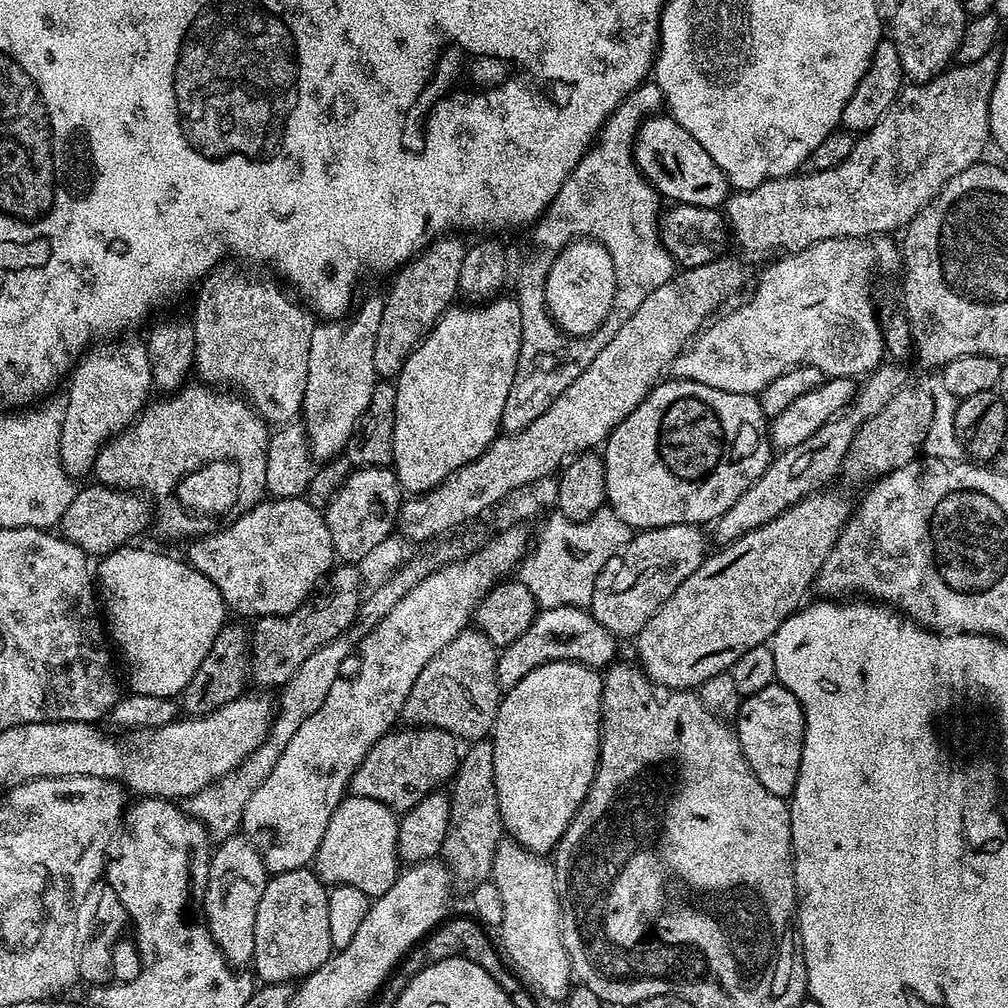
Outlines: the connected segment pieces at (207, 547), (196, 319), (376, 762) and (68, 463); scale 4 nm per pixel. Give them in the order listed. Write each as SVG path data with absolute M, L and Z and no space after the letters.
M265 498L249 512L241 512L224 529L213 530L195 537L188 548L187 563L198 570L222 594L225 605L240 616L285 616L304 603L321 587L322 581L334 567L336 551L330 538L330 530L324 521L324 513L310 506L307 499L282 500Z
M224 270L213 271L204 277L198 288L200 293L196 296L196 305L190 313L196 343L195 375L205 385L235 390L269 425L291 424L301 415L302 398L306 394L313 313L303 303L295 304L272 280L259 280L244 272L220 271Z
M404 726L401 732L388 731L374 742L353 774L351 795L382 802L397 814L406 813L418 806L422 798L447 785L455 777L462 755L456 745L456 737L444 729L431 726Z
M132 334L97 343L89 347L83 359L73 367L67 384L68 400L63 401L65 418L61 430L61 464L69 476L79 478L95 469L102 446L139 420L140 413L149 403L154 385L148 345L143 339L135 340Z

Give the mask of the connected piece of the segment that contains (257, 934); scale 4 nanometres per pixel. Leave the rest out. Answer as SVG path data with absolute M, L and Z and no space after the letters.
M311 867L286 870L269 879L266 890L262 890L262 902L258 902L258 914L254 918L254 954L252 964L255 975L261 976L264 984L286 984L299 982L309 976L322 962L332 957L334 951L330 942L329 889Z

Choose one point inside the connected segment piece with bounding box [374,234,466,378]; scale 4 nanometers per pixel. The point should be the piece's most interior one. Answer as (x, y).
(422, 291)

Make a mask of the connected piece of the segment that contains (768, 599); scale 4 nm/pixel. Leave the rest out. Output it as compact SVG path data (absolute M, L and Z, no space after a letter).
M832 490L812 492L778 514L778 518L766 522L766 526L750 530L731 544L723 545L719 549L721 552L713 551L702 566L698 566L698 570L694 570L694 574L690 574L690 578L662 602L650 622L646 622L634 638L635 659L653 684L662 688L699 689L700 685L714 678L714 674L729 671L746 650L754 650L754 646L771 641L778 626L801 607L800 599L807 594L808 588L810 592L826 554L834 550L844 523L852 515L853 505L848 504L847 498L840 492L828 491Z

